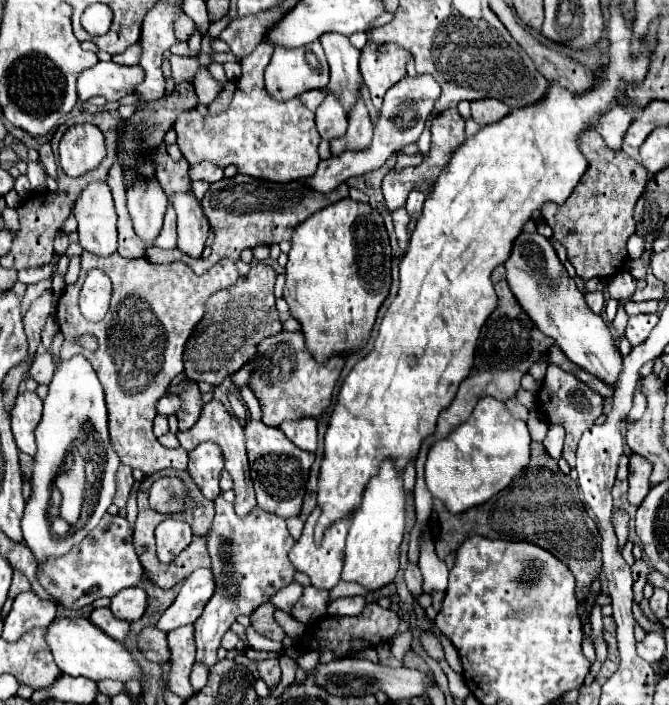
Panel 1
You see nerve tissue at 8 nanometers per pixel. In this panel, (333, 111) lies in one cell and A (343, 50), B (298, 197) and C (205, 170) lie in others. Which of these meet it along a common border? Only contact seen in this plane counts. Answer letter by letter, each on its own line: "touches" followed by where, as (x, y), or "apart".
A: touches (339, 99)
B: apart
C: apart

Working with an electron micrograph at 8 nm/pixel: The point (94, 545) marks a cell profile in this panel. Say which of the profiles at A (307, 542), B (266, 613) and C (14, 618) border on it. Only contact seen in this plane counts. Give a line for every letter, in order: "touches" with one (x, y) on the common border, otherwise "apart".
A: apart
B: apart
C: touches (55, 602)

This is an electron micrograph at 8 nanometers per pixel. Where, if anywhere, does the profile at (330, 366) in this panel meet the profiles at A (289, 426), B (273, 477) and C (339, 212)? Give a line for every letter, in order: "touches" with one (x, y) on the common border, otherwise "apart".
A: touches (297, 418)
B: touches (269, 425)
C: touches (314, 355)

